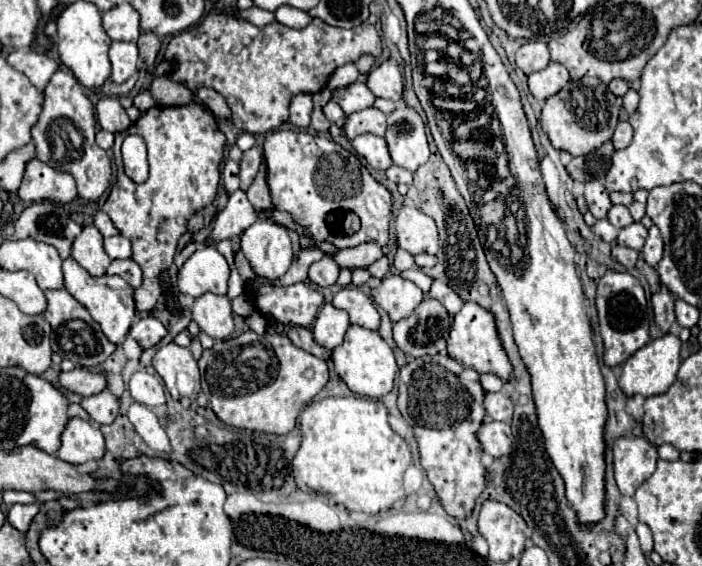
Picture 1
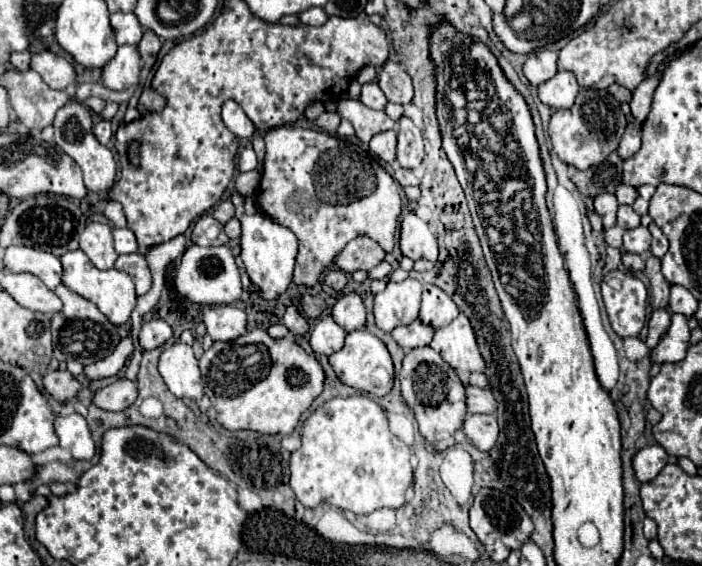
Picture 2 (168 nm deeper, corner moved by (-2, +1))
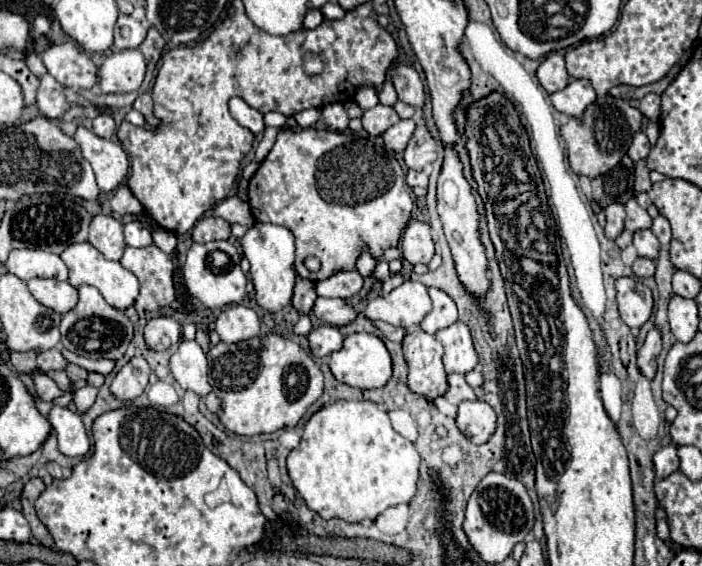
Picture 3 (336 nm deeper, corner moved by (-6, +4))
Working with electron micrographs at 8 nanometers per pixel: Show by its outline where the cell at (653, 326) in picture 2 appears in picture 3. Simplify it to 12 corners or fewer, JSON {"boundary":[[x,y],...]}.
{"boundary":[[652,328],[638,350],[636,366],[648,378],[656,376],[662,350],[660,330]]}

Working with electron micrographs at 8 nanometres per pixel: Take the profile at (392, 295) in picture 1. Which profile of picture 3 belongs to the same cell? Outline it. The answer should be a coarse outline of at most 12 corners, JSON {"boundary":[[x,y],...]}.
{"boundary":[[412,280],[370,300],[364,314],[406,330],[430,312],[428,290]]}

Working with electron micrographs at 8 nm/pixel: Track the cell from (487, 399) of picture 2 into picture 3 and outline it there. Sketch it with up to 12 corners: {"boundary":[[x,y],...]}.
{"boundary":[[448,374],[444,398],[450,404],[476,400],[462,374]]}

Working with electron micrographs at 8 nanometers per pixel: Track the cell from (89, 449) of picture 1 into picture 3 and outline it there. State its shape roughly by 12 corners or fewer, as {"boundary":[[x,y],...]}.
{"boundary":[[52,406],[46,420],[66,456],[86,456],[90,440],[78,414]]}

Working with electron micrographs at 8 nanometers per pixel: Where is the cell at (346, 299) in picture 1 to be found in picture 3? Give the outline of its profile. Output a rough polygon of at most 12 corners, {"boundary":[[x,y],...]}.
{"boundary":[[316,298],[312,312],[318,320],[348,324],[358,310],[342,298]]}

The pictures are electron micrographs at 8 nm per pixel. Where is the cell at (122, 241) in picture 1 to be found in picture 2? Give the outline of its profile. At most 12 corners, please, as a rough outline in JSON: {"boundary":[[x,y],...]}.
{"boundary":[[114,229],[118,255],[136,253],[136,237],[130,229]]}

